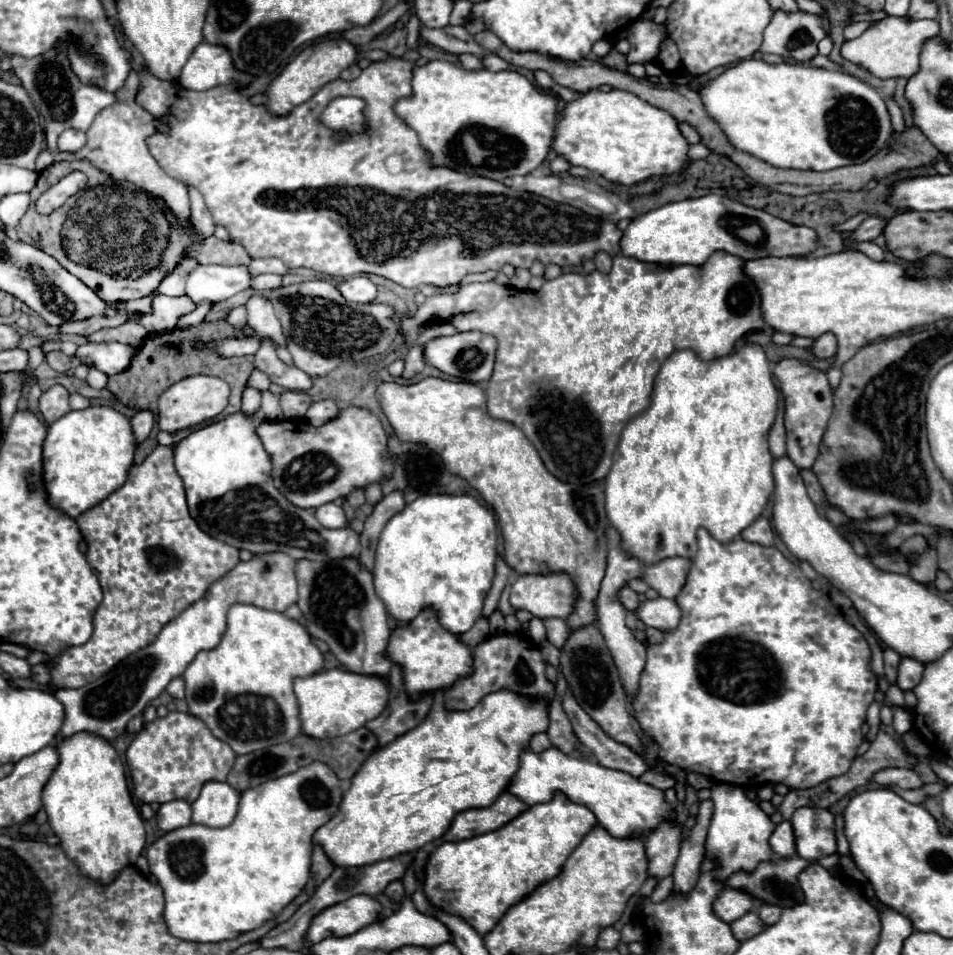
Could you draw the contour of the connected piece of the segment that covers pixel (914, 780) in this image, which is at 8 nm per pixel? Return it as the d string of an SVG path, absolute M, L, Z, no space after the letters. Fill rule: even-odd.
M885 768L883 772L877 772L873 776L873 782L881 784L881 786L897 784L899 788L919 788L923 784L919 774L911 768Z

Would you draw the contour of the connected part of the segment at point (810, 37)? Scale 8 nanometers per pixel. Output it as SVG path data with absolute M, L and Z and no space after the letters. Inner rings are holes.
M777 10L763 32L761 54L779 54L807 62L817 56L817 42L825 38L819 16L807 12L783 12Z

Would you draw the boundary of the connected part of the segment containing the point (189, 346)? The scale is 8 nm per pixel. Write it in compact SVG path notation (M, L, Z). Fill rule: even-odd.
M217 320L217 322L201 322L197 326L189 326L189 328L175 328L175 330L165 330L165 332L155 332L149 334L143 344L137 348L135 356L131 358L131 366L115 376L109 376L107 382L107 390L111 390L123 404L137 408L137 410L157 410L157 398L171 386L175 384L175 380L181 380L183 376L193 376L193 374L209 374L209 376L217 376L229 382L231 386L231 400L229 400L229 408L227 414L239 412L241 410L241 394L245 390L245 384L251 376L251 372L255 370L253 366L253 356L235 356L235 358L223 358L211 350L199 350L195 348L197 342L201 340L203 344L211 344L211 342L219 342L219 340L227 340L227 338L247 338L253 336L253 330L249 326L237 330L231 324L227 324L225 320Z

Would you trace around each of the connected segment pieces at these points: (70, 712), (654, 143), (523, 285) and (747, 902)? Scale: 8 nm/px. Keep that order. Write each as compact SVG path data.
M285 552L255 554L249 562L239 562L221 580L213 582L201 600L193 602L177 618L173 618L161 630L161 634L153 644L131 654L127 660L117 664L109 674L105 674L97 682L91 682L83 688L55 690L57 700L65 708L61 736L71 736L75 732L89 730L107 740L113 740L119 734L123 734L127 722L139 712L143 712L143 708L153 698L157 698L175 676L181 676L199 650L211 650L219 644L225 632L227 608L231 604L245 602L275 612L285 612L291 604L295 604L297 602L295 564L297 560Z
M589 90L581 94L579 98L565 104L561 118L557 120L553 128L553 142L551 148L563 156L571 166L583 166L591 172L599 172L603 178L617 182L617 184L637 184L641 180L647 180L649 176L661 176L661 174L675 174L687 166L687 140L681 136L677 128L677 120L663 112L661 108L655 108L647 104L645 100L639 100L639 96L625 92L625 90Z
M517 268L515 274L509 278L509 284L513 288L519 288L519 290L527 290L527 284L531 280L531 272L525 270L525 268Z
M725 888L723 892L719 892L719 896L713 902L713 912L717 918L721 918L723 922L731 924L733 920L741 918L743 914L747 914L753 906L751 896L743 896L743 892L735 892L733 888Z

